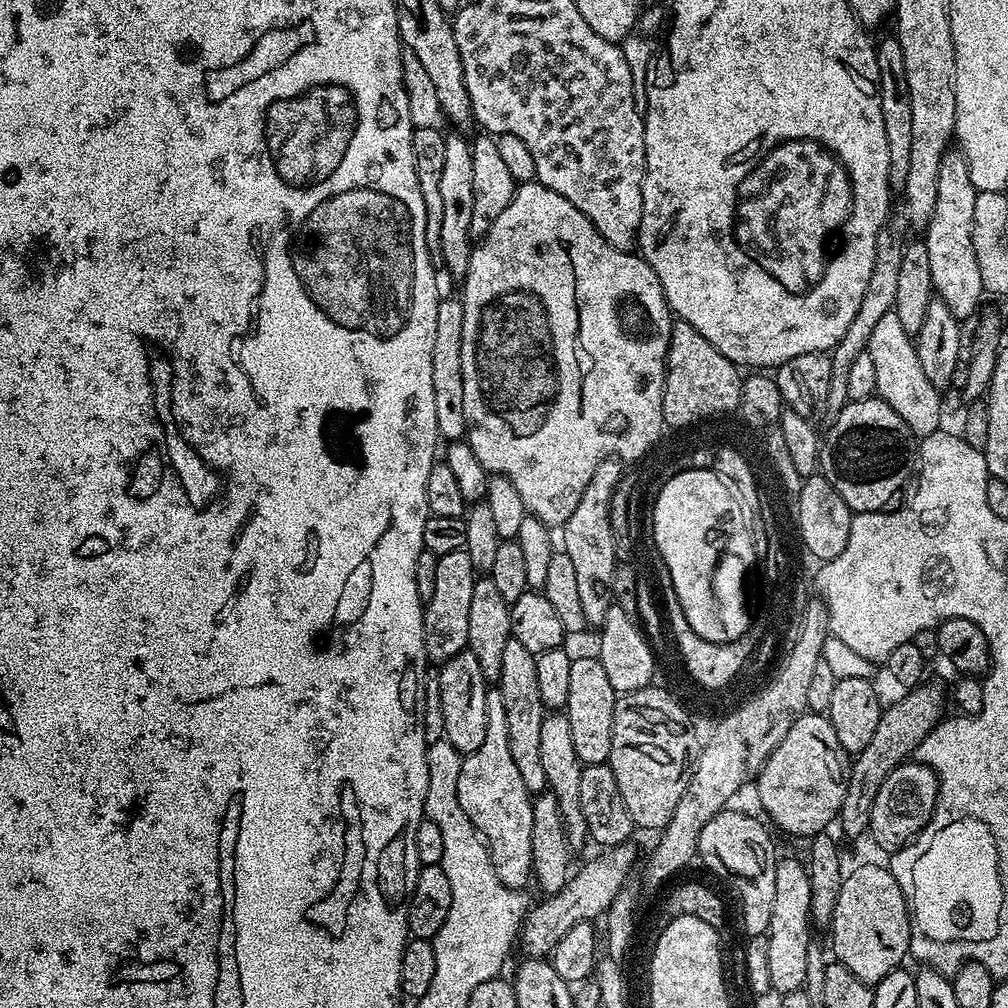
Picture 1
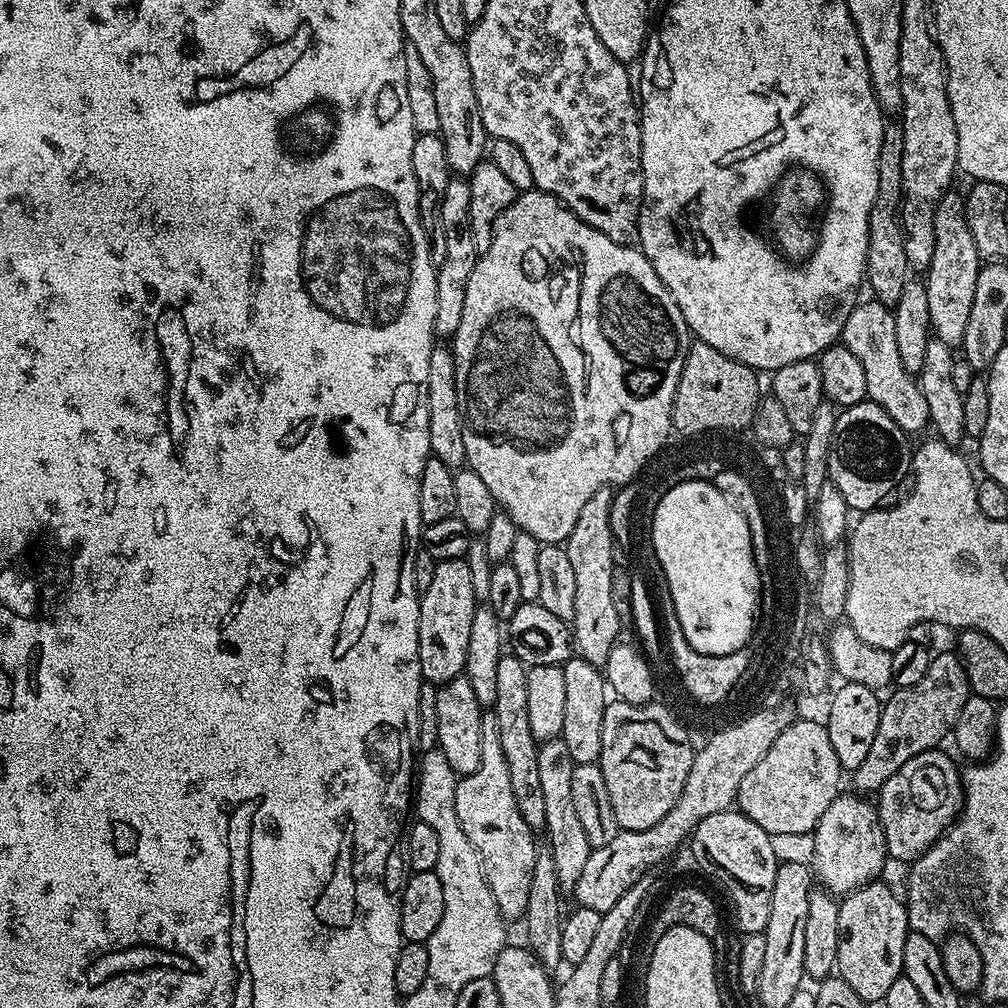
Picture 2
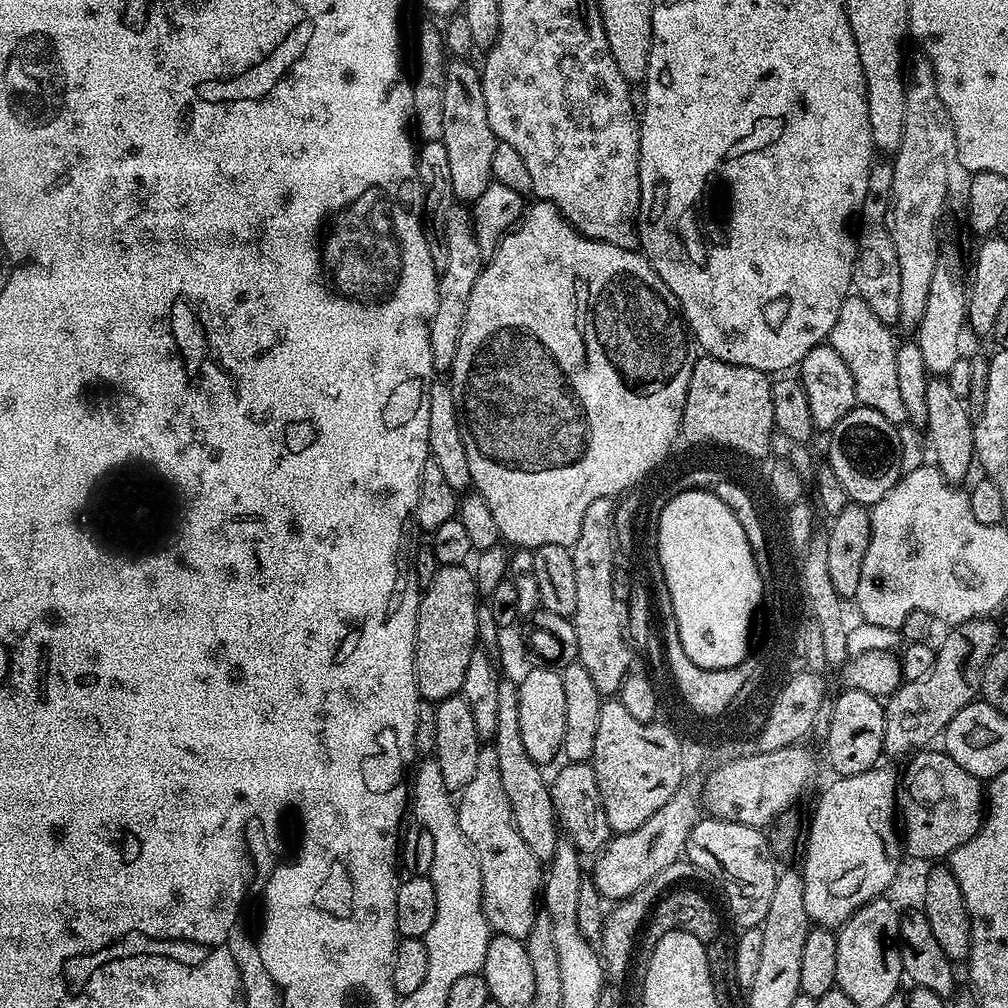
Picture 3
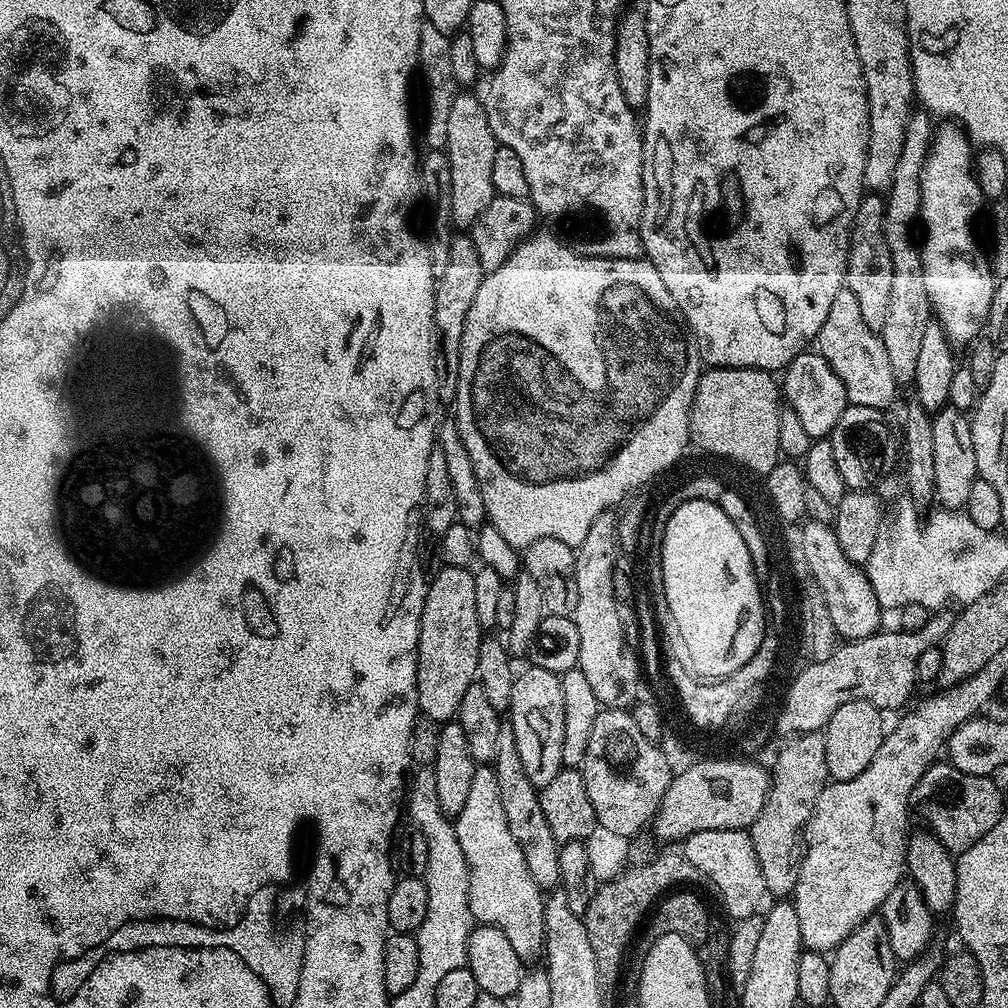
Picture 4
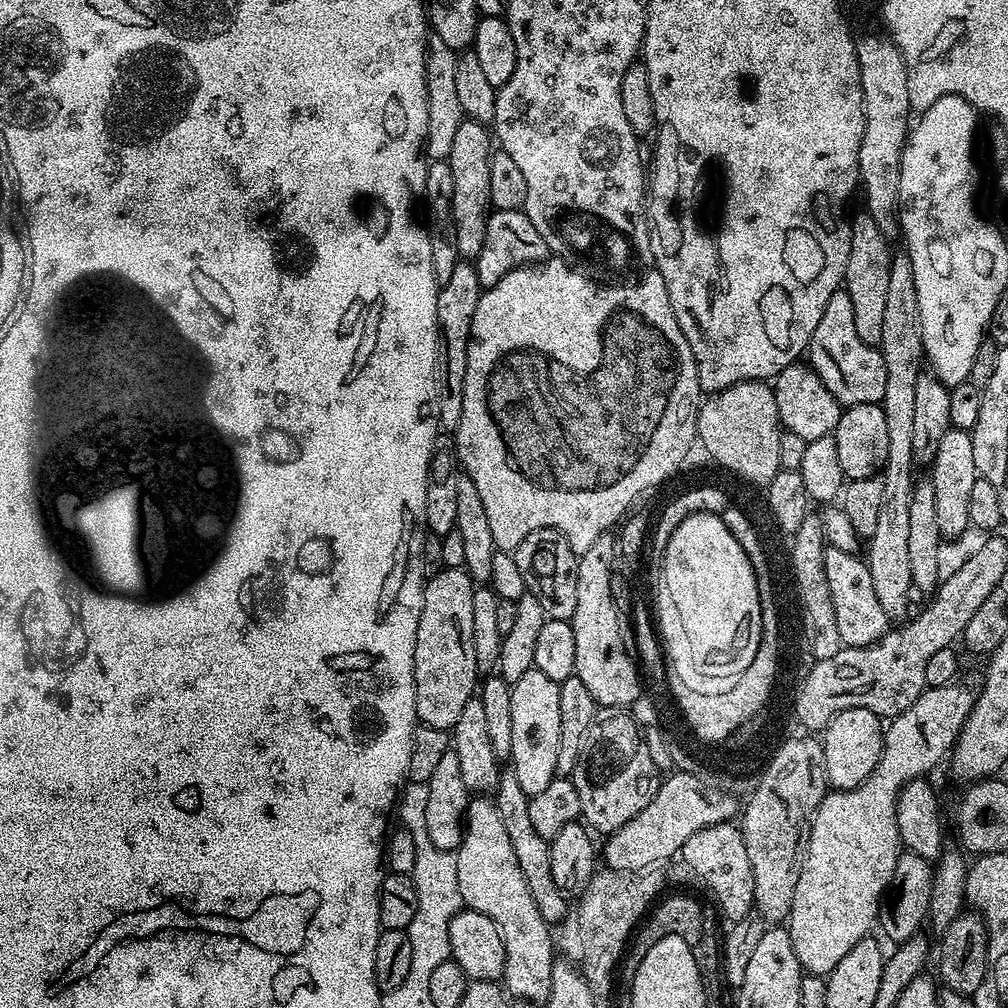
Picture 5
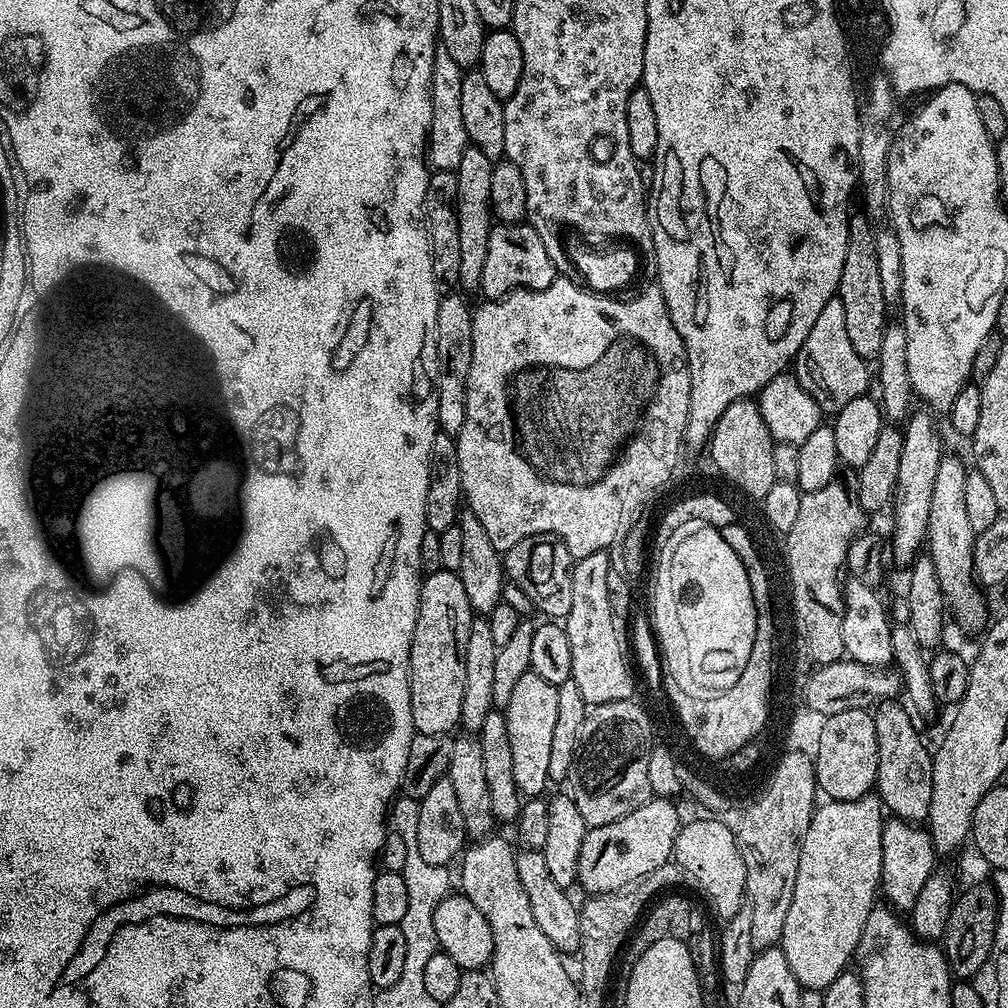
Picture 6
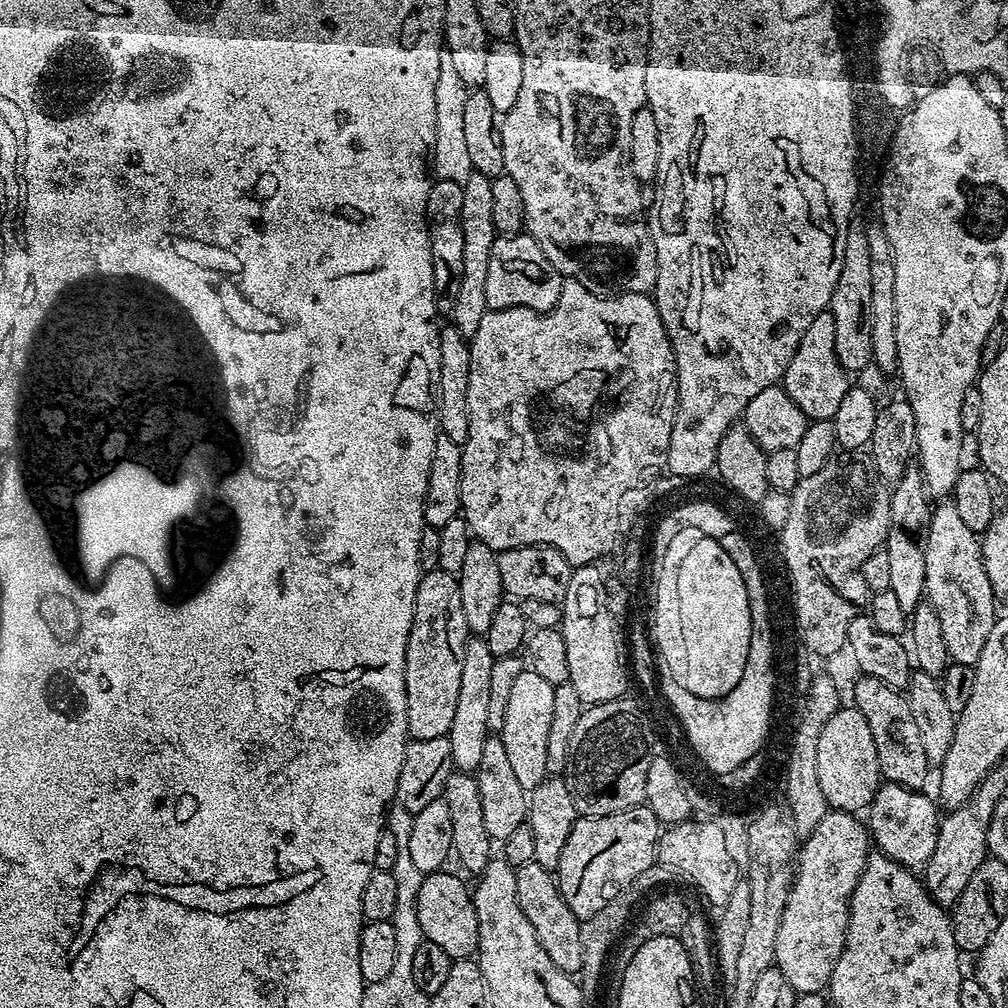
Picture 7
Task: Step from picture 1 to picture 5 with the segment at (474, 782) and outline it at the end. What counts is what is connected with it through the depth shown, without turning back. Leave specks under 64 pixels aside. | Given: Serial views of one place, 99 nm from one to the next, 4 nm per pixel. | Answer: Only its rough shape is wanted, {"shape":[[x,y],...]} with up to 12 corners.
{"shape":[[495,799],[468,801],[455,850],[463,907],[498,926],[502,984],[547,1001],[550,925]]}

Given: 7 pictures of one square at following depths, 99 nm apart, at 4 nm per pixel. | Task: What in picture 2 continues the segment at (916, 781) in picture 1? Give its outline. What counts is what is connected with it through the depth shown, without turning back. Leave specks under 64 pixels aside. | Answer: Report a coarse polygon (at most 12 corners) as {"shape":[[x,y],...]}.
{"shape":[[935,747],[880,788],[893,861],[956,823],[961,769]]}

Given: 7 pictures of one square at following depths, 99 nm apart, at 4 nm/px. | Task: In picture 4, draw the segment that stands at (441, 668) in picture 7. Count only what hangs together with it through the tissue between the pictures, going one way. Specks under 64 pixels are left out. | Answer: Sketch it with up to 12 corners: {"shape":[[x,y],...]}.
{"shape":[[468,568],[424,593],[418,709],[451,721],[477,683],[482,629]]}

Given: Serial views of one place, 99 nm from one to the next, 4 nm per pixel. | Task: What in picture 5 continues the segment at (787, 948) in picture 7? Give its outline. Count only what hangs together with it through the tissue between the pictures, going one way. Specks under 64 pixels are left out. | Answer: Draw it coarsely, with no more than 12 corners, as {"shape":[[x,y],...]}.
{"shape":[[983,675],[925,687],[857,788],[828,790],[786,921],[827,977],[871,933],[900,788],[951,753]]}

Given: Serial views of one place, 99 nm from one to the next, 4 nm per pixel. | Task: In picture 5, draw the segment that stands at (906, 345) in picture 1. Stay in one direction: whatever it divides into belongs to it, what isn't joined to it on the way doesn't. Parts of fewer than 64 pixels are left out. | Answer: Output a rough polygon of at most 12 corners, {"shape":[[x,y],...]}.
{"shape":[[830,294],[806,360],[841,406],[880,404],[886,362]]}

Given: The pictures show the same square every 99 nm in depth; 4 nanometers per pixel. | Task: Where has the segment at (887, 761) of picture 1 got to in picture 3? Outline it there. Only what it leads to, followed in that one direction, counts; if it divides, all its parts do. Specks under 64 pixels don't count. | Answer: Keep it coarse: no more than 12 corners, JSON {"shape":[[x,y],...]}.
{"shape":[[995,619],[949,627],[884,704],[883,755],[927,749],[977,699]]}

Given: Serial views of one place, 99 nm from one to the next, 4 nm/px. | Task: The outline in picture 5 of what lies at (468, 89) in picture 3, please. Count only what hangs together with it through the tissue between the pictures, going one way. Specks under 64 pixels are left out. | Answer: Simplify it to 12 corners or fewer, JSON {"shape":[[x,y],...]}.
{"shape":[[463,119],[450,146],[454,247],[474,258],[492,208],[494,136]]}

